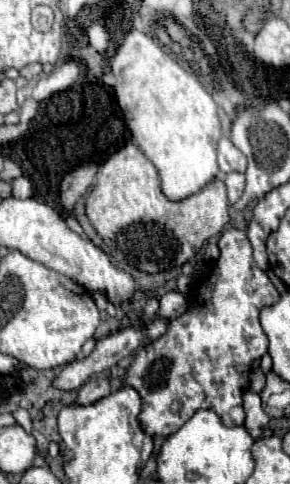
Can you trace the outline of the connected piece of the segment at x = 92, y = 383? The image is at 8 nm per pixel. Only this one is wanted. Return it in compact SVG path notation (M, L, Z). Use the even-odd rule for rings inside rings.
M94 377L94 379L90 379L86 385L80 387L76 403L80 403L80 405L90 405L90 403L106 397L108 393L112 393L112 383L110 383L110 379L108 379L108 377Z

